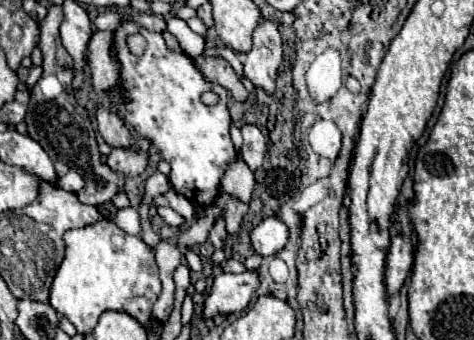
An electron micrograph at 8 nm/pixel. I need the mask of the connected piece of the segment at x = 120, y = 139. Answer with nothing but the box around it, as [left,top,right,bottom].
[96,108,136,148]

